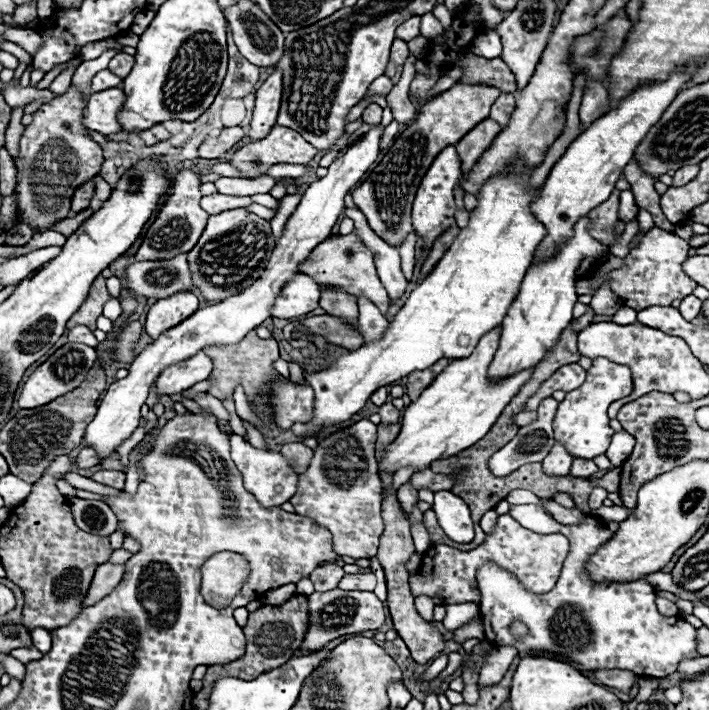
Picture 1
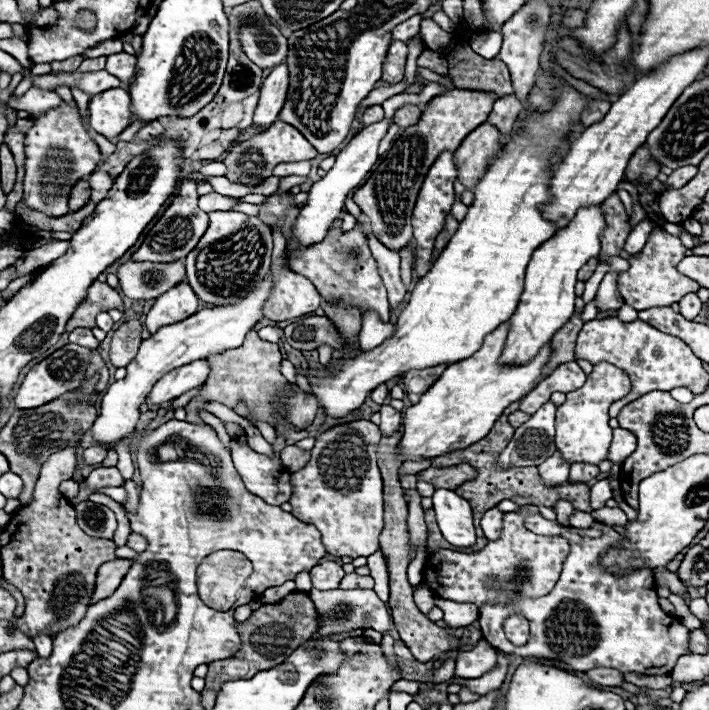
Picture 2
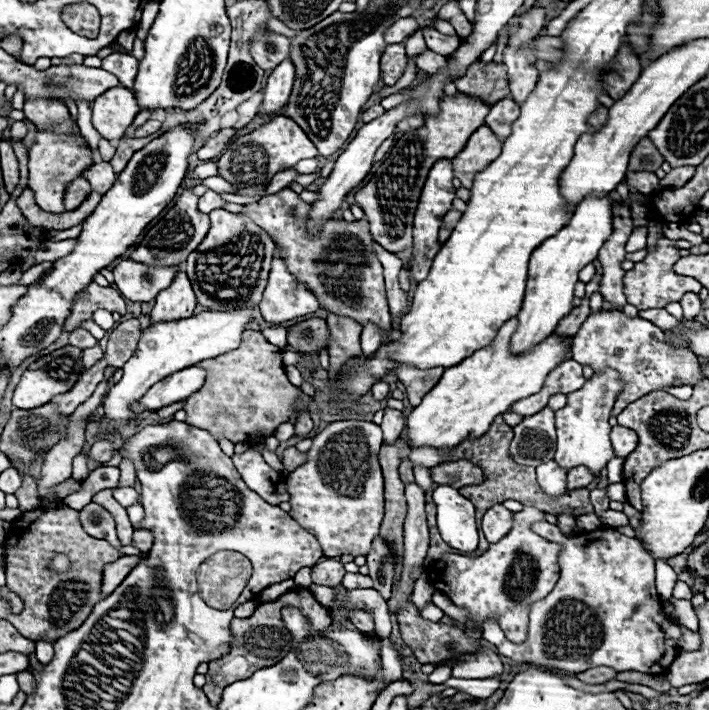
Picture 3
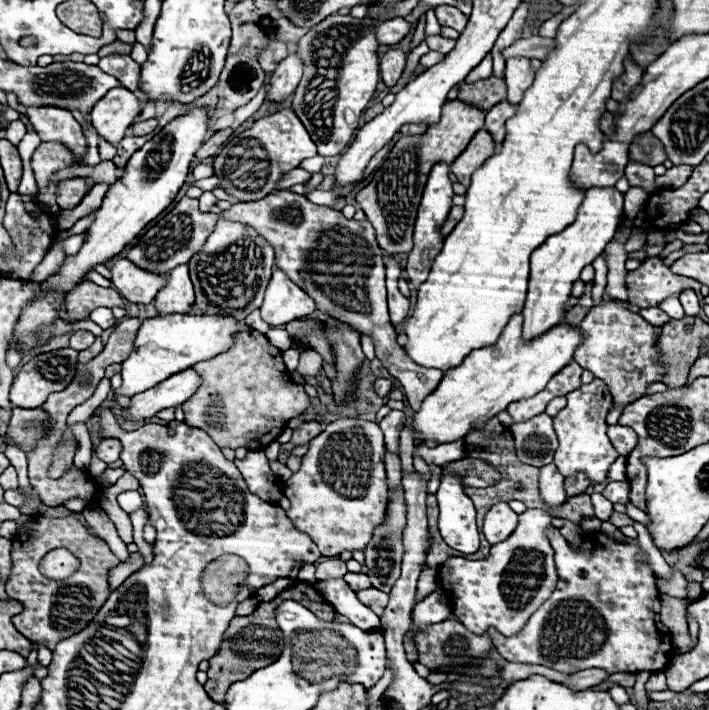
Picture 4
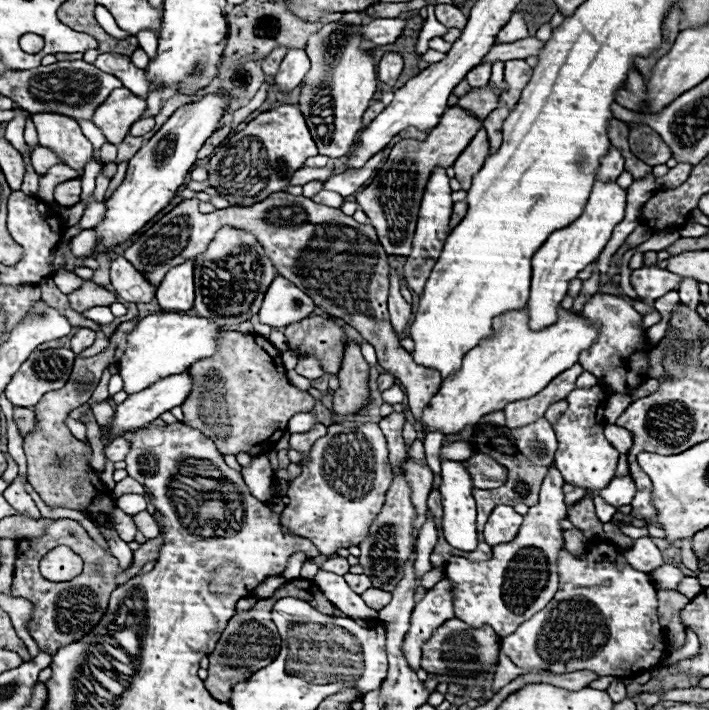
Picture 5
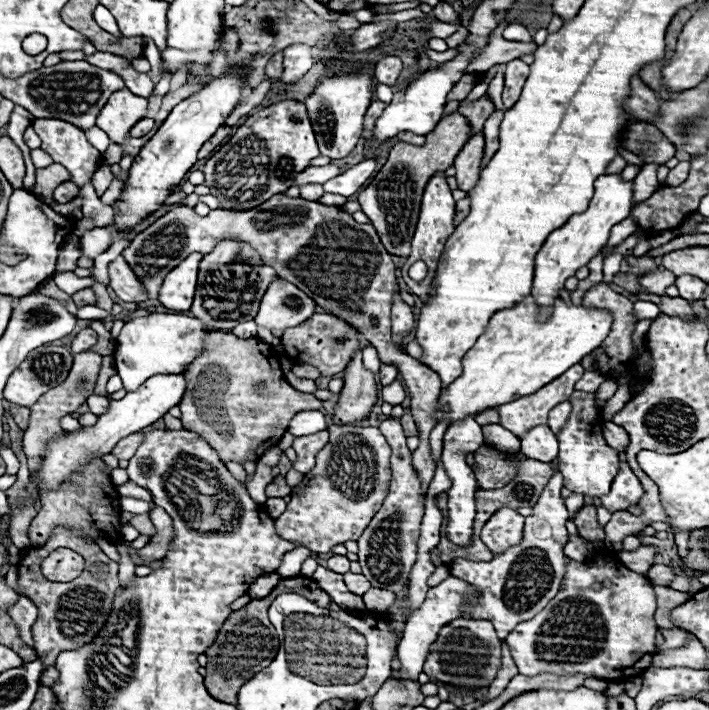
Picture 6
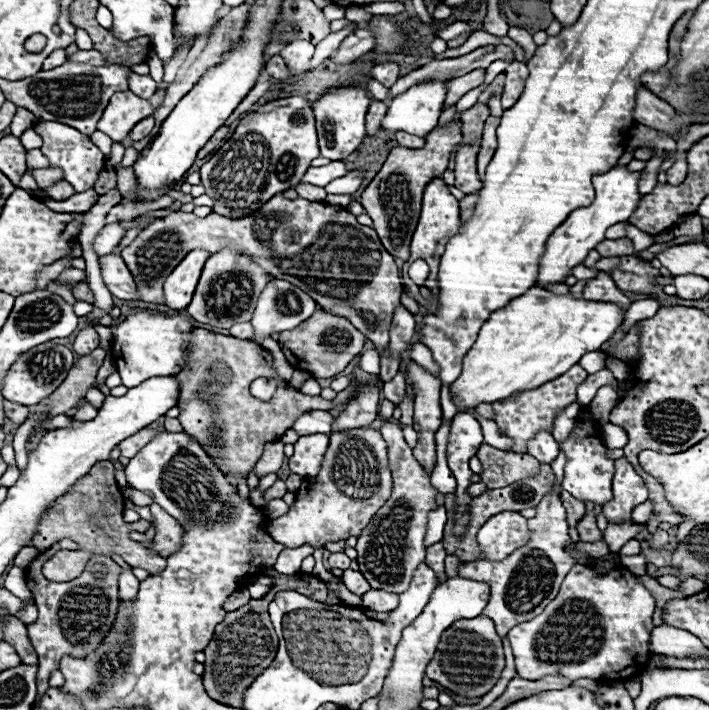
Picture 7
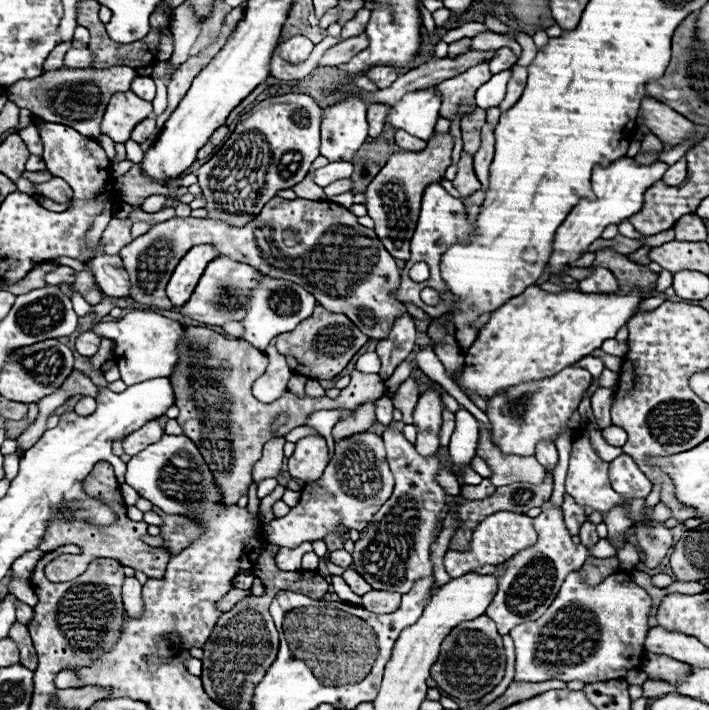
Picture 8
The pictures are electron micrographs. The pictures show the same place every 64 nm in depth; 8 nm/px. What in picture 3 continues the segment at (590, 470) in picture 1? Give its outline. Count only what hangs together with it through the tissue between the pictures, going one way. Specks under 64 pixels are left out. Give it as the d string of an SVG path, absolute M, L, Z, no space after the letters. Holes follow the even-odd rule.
M572 468L572 472L568 472L568 490L578 490L578 488L586 488L596 476L592 476L592 472L588 472L588 468Z

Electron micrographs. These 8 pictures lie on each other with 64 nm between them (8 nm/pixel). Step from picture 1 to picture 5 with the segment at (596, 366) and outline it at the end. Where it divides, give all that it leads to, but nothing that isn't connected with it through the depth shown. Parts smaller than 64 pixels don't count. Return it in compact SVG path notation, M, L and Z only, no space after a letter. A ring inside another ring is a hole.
M596 384L594 388L576 388L568 394L568 410L554 426L558 436L558 450L554 466L562 472L564 482L596 492L604 490L608 482L614 478L618 456L620 452L610 446L610 442L604 438L604 404L608 396L602 392L602 386Z

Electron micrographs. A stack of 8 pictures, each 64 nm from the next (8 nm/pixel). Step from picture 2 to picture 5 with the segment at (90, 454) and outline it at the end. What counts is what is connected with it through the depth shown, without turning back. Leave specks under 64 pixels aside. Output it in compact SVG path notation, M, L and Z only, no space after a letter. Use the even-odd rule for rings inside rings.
M116 438L110 444L106 444L106 448L104 448L104 456L112 462L124 460L128 452L130 452L130 442L126 438Z

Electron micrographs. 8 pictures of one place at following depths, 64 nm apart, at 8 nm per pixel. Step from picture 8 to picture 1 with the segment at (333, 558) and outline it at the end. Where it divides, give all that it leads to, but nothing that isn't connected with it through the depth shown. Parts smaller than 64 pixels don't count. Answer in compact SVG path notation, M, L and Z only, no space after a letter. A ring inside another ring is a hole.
M324 562L322 566L318 566L312 574L310 574L310 580L314 582L314 588L318 592L328 592L328 590L334 590L340 582L340 578L344 576L344 570L336 564L330 564L330 562Z

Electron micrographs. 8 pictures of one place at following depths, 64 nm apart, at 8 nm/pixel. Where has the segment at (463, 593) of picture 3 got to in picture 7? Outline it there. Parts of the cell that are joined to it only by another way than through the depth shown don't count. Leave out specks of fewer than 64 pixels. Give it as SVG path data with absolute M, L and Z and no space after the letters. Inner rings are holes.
M554 490L548 496L544 496L544 500L536 506L536 510L538 510L536 516L528 520L532 538L524 548L518 548L516 552L512 552L512 556L500 562L476 560L476 562L466 562L460 566L462 578L484 580L492 586L490 602L482 614L494 620L496 630L502 638L508 634L512 626L536 618L546 608L546 604L556 598L560 584L564 576L570 572L570 568L574 564L580 564L580 560L576 560L572 554L566 552L572 540L568 536L566 512L560 504L560 498L554 494Z

